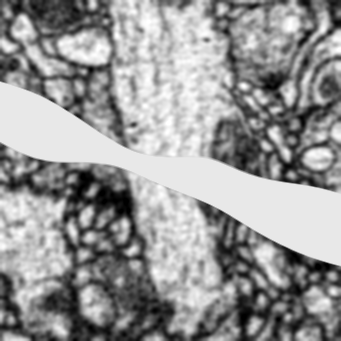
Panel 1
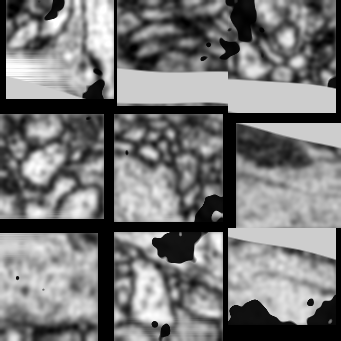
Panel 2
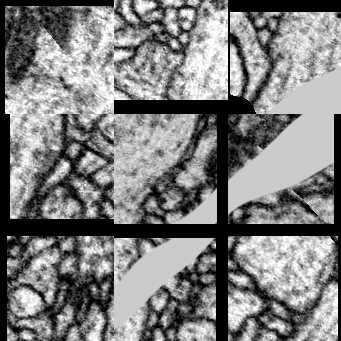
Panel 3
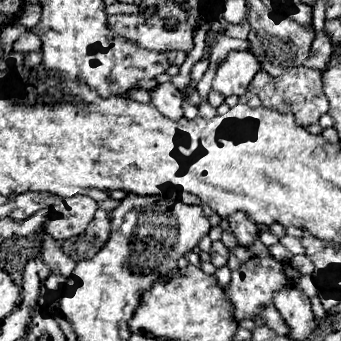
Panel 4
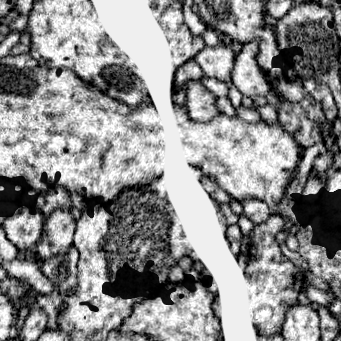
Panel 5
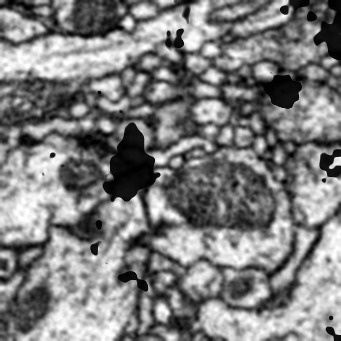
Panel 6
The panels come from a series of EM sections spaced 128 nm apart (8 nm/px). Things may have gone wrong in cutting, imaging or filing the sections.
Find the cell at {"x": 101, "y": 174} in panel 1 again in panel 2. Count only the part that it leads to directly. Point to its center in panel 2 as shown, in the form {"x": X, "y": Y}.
{"x": 205, "y": 145}

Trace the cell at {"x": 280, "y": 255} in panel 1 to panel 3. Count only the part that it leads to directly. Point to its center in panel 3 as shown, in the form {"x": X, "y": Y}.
{"x": 92, "y": 329}

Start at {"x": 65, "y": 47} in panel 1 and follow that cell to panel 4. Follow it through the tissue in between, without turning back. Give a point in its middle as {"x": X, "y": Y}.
{"x": 294, "y": 305}

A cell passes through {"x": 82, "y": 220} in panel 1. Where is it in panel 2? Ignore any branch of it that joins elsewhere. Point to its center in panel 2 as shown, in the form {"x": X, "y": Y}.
{"x": 136, "y": 134}

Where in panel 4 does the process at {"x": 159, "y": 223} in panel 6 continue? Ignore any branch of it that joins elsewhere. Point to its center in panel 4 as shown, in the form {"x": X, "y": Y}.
{"x": 100, "y": 296}

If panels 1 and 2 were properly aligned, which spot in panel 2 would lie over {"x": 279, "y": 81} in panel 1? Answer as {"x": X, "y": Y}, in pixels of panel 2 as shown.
{"x": 36, "y": 48}

